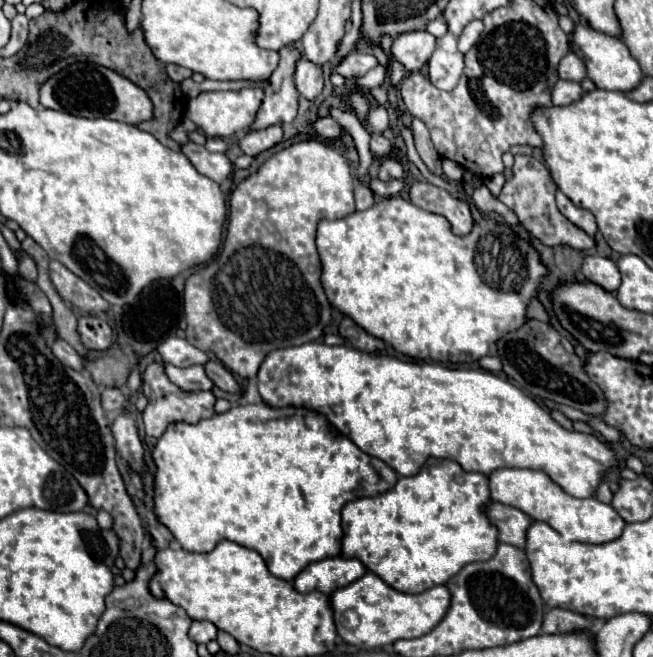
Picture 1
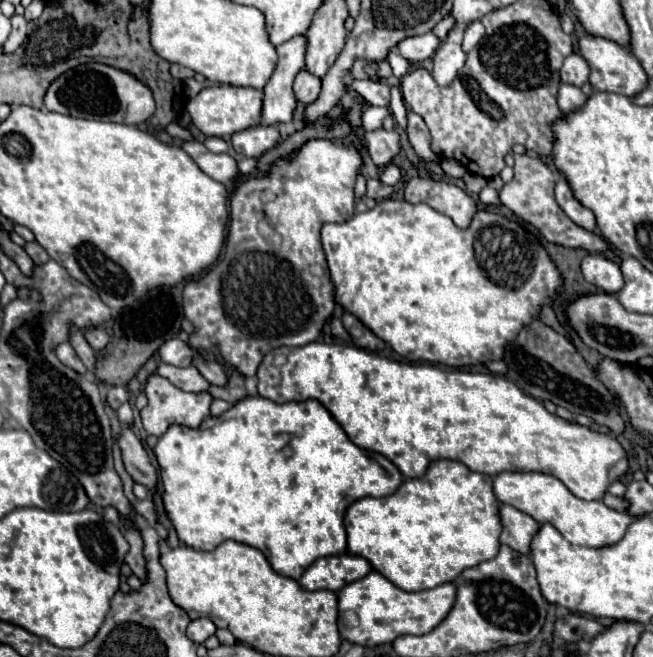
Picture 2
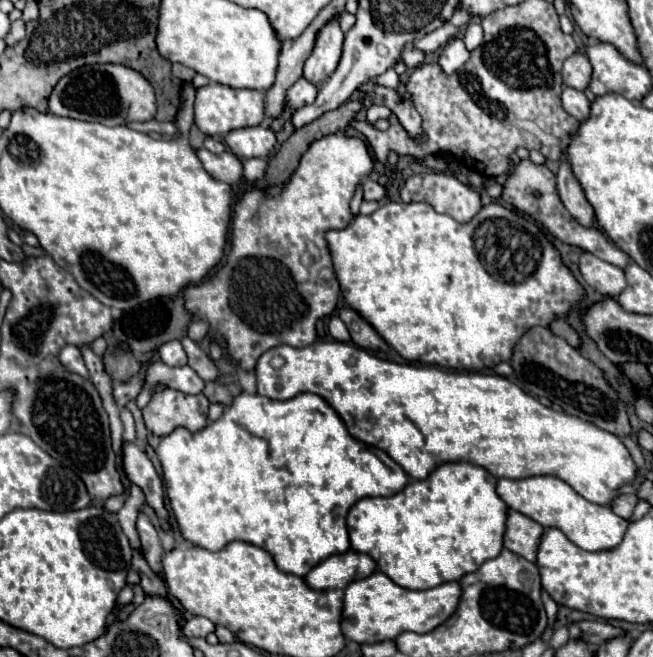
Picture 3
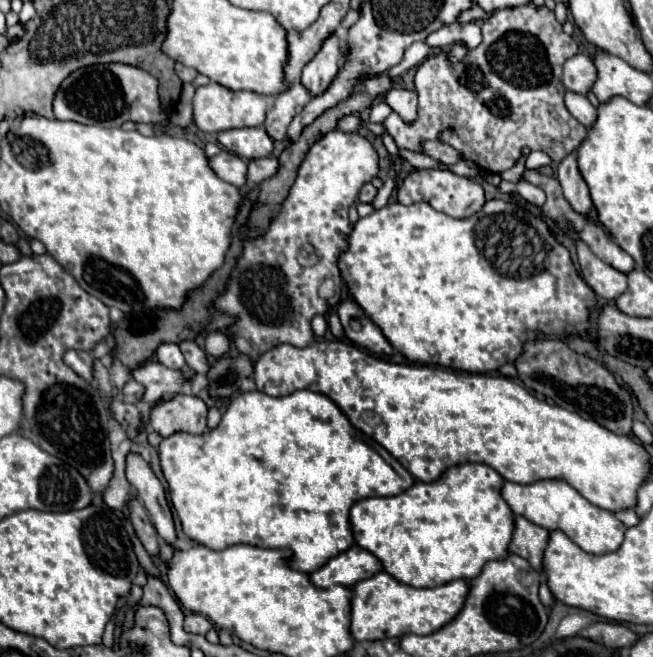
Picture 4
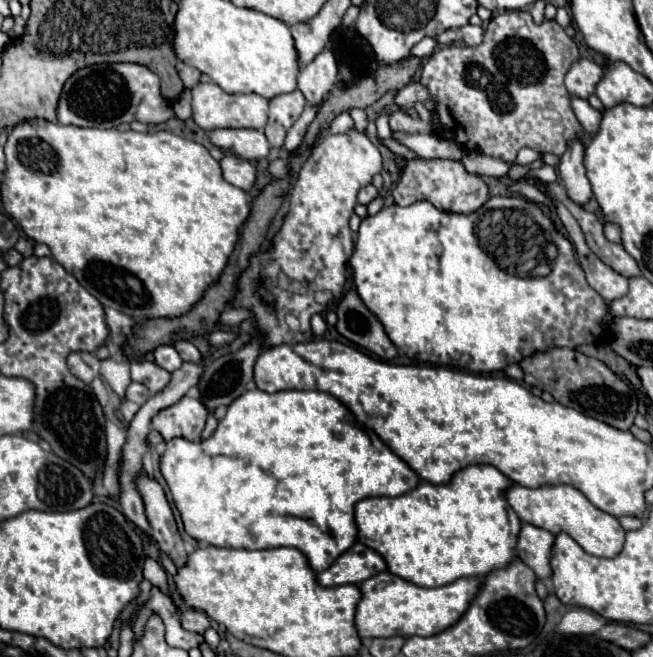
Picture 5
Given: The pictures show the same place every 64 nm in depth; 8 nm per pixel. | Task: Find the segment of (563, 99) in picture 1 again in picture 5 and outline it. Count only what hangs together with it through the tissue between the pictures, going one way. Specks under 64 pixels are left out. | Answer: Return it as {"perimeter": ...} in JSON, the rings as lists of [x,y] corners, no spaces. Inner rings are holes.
{"perimeter":[[[572,98],[572,108],[574,108],[574,114],[578,118],[578,122],[582,124],[582,128],[588,132],[588,134],[596,134],[598,128],[600,128],[600,112],[594,110],[588,100],[582,100],[582,98]]]}

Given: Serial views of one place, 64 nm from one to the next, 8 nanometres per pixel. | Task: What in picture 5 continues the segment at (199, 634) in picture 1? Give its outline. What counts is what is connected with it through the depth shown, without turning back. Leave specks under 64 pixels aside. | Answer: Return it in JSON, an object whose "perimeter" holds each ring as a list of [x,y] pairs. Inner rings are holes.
{"perimeter":[[[182,610],[180,612],[180,624],[184,630],[190,630],[190,632],[198,632],[198,634],[204,634],[206,628],[210,628],[210,618],[200,612],[200,610]]]}

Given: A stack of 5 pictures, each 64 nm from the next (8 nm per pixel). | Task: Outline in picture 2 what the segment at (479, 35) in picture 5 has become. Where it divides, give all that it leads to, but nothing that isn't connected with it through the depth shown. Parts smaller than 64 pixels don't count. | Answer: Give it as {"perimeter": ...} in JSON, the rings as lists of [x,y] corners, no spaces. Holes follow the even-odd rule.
{"perimeter":[[[480,20],[468,24],[468,28],[464,30],[464,42],[462,42],[464,52],[470,52],[482,40],[482,36],[484,36],[484,26]]]}

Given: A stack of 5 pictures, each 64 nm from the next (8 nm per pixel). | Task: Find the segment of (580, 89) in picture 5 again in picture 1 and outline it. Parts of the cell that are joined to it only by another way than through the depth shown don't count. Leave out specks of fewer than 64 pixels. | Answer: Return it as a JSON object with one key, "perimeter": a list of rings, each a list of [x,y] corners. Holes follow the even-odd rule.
{"perimeter":[[[566,54],[558,66],[558,74],[562,80],[572,80],[572,82],[582,82],[586,78],[586,64],[574,54]]]}

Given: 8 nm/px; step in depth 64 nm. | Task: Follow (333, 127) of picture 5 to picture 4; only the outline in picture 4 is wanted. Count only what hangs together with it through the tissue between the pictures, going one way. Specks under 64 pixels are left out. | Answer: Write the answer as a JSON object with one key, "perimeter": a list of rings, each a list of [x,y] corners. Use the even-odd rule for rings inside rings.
{"perimeter":[[[348,114],[348,116],[344,116],[344,118],[338,120],[338,126],[336,128],[340,132],[356,132],[356,130],[360,130],[360,120],[358,120],[358,116]]]}

